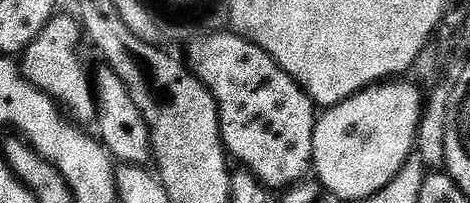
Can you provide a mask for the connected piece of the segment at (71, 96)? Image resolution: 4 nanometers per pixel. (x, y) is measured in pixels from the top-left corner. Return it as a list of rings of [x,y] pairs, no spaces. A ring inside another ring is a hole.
[[[61,16],[52,17],[24,53],[20,54],[21,73],[36,89],[57,102],[70,121],[89,127],[97,120],[97,95],[91,73],[85,70],[85,61],[81,58],[83,30],[76,16]]]

